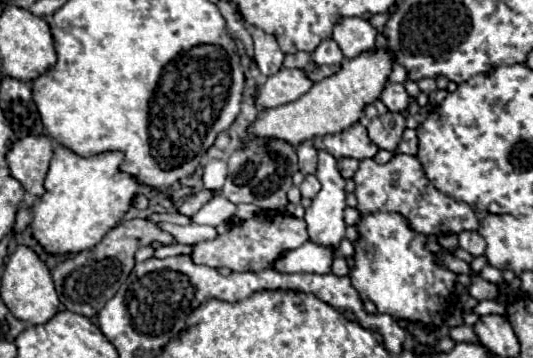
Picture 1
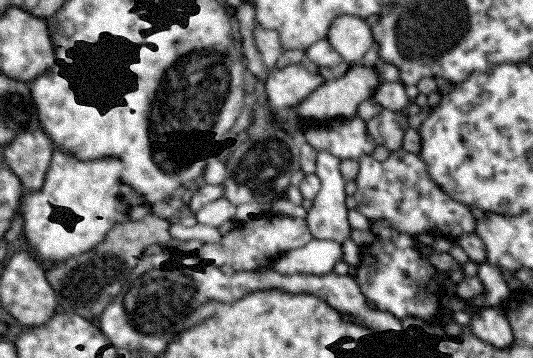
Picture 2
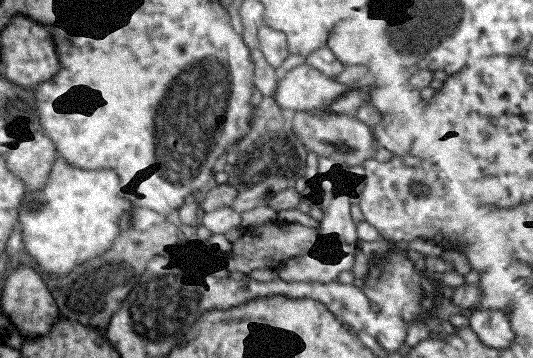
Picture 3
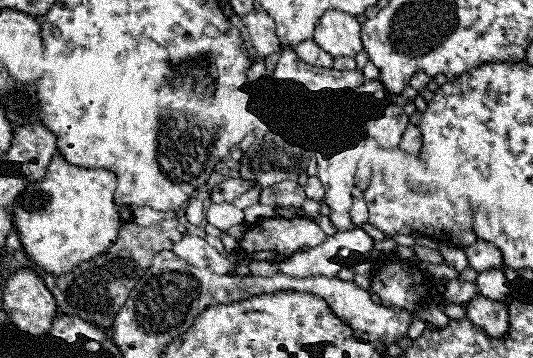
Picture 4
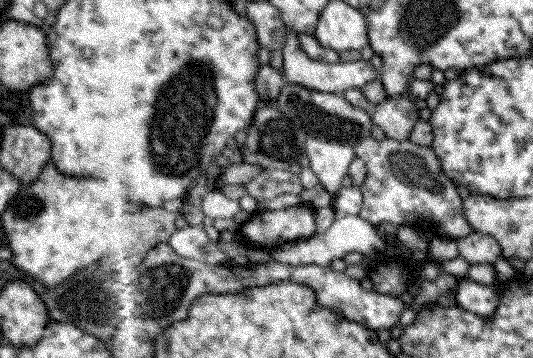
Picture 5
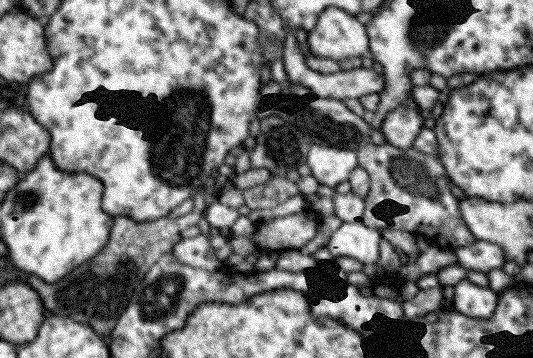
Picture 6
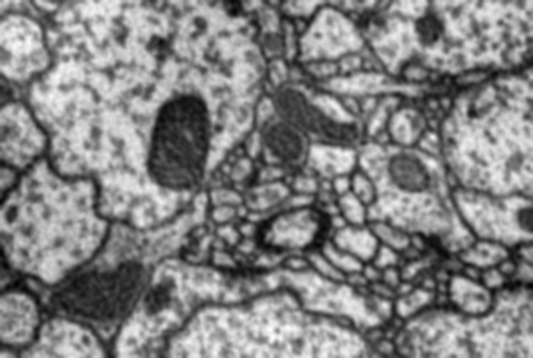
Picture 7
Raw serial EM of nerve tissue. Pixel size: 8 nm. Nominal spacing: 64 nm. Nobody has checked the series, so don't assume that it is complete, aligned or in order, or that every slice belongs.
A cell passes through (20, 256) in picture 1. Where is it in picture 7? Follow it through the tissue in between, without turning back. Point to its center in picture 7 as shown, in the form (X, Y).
(16, 315)

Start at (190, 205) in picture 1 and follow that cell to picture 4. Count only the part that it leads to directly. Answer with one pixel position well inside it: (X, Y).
(225, 192)

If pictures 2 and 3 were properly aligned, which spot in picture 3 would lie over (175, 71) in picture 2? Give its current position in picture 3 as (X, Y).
(179, 78)

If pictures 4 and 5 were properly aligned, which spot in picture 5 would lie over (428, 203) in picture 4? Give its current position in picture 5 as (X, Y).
(421, 194)

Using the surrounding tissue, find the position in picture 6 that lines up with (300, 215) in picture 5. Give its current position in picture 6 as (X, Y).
(300, 223)

